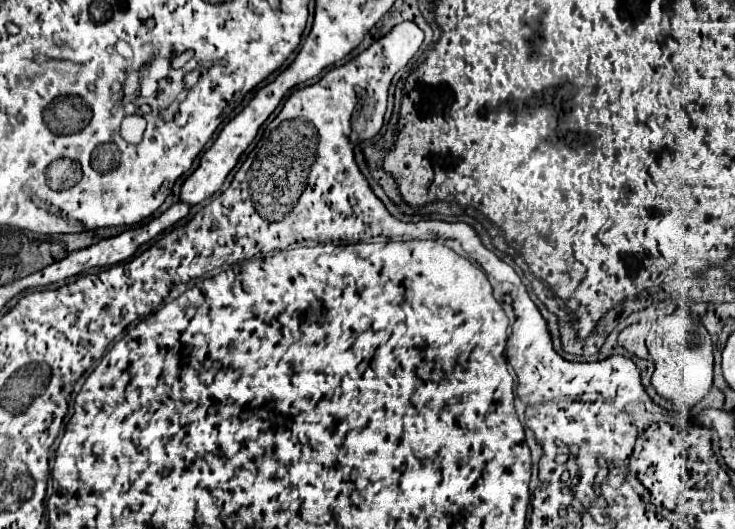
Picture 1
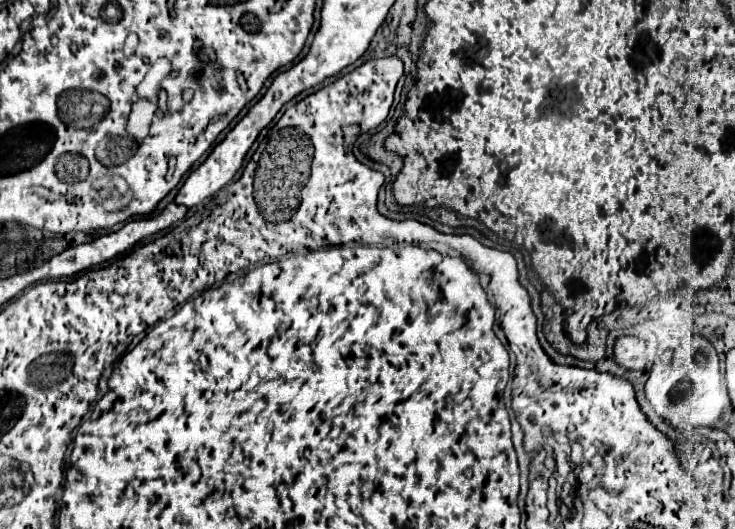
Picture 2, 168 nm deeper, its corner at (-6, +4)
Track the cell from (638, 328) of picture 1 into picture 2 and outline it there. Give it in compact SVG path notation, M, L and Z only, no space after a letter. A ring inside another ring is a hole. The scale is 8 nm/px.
M628 337L618 339L616 351L614 351L614 361L628 371L642 371L648 363L644 345L646 343L638 341L638 339L628 339Z

